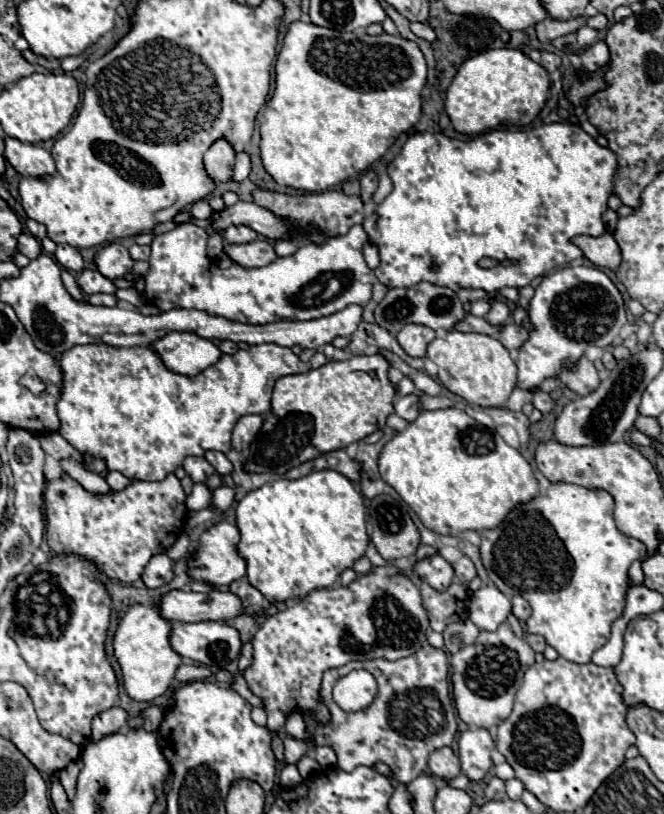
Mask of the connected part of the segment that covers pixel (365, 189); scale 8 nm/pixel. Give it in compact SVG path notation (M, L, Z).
M369 171L361 177L361 199L363 199L363 203L367 203L371 199L375 189L377 189L377 175L373 171Z

